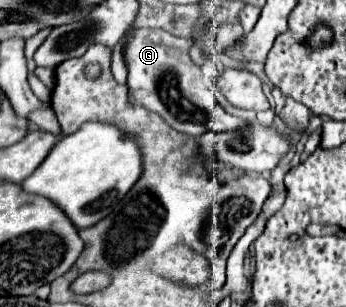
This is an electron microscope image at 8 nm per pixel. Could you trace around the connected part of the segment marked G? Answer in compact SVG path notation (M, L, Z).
M133 28L125 38L125 60L129 68L129 98L133 104L141 104L157 114L161 114L167 124L183 134L203 136L209 130L225 132L233 128L241 128L247 122L227 114L217 100L201 86L201 70L189 58L191 40L175 38L165 30L149 30L149 28Z

